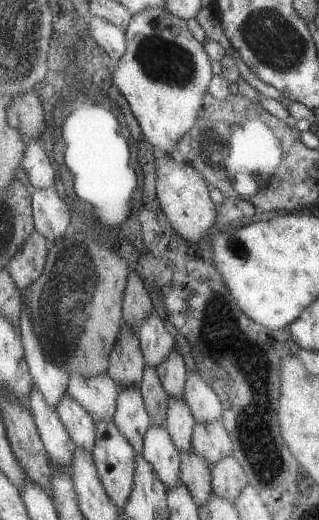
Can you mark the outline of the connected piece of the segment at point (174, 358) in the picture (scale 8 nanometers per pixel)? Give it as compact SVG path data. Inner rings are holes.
M174 348L172 354L168 356L168 360L157 368L160 380L169 396L185 398L186 382L188 382L191 369L186 361L184 354L178 348Z

